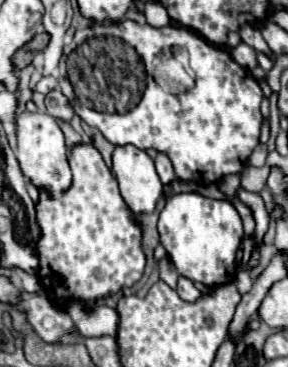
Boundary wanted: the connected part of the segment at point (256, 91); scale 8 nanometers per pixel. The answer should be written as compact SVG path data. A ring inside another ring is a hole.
M117 21L117 23L109 23L109 25L91 25L87 29L79 29L75 31L75 37L71 41L71 45L67 45L63 49L63 57L61 57L61 63L59 63L59 87L63 91L63 95L71 101L75 113L91 127L99 129L113 145L135 145L139 149L157 149L157 151L163 151L169 155L169 159L173 161L173 167L175 167L175 175L179 179L185 179L185 181L193 181L193 183L217 183L221 181L221 177L225 175L231 175L231 173L241 173L247 165L247 159L251 155L251 151L259 145L259 133L261 133L261 123L263 123L263 117L261 117L261 101L263 101L263 91L259 87L259 83L255 81L255 77L251 77L241 65L237 65L233 61L233 57L217 47L217 45L211 45L207 43L203 37L199 37L197 33L185 29L185 27L179 27L179 25L167 25L167 27L151 27L151 25L139 25L135 21ZM169 45L183 45L187 51L189 51L189 59L191 59L191 69L195 71L195 87L181 93L181 95L171 95L167 91L163 91L155 79L153 79L153 59L155 55L163 49L163 47L169 47Z

